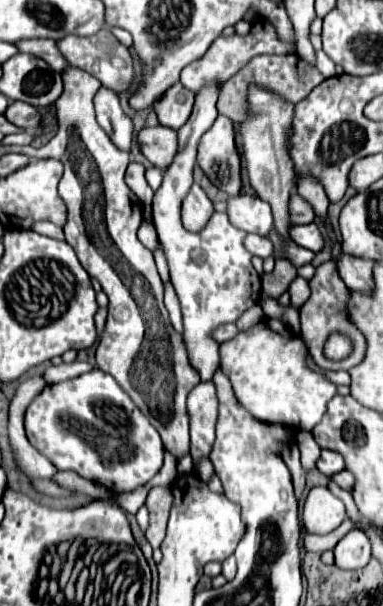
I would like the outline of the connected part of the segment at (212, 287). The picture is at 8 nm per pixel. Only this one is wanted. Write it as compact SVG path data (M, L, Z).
M210 83L196 93L196 103L190 119L182 129L178 129L178 155L174 163L166 169L160 189L154 193L152 219L168 261L170 281L180 299L184 315L184 341L188 347L188 357L192 367L200 373L202 381L212 379L220 365L218 343L210 337L214 327L222 323L234 323L248 307L260 299L260 275L252 267L250 251L244 247L246 233L236 229L226 212L214 212L202 231L188 231L180 219L180 203L192 185L192 169L196 165L196 147L214 119L218 117L216 101L220 95L220 85Z

